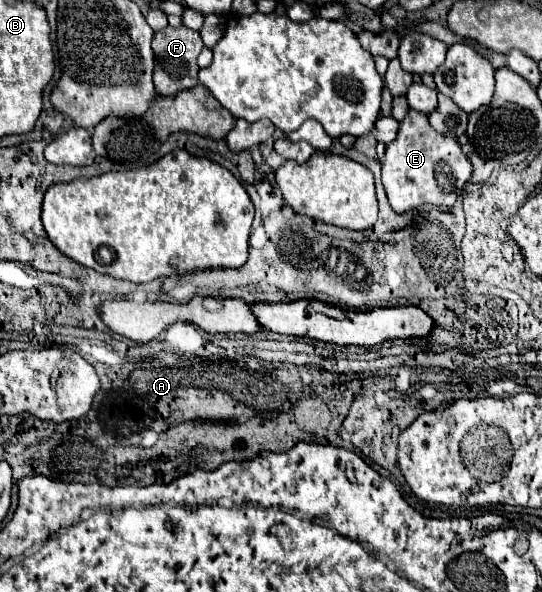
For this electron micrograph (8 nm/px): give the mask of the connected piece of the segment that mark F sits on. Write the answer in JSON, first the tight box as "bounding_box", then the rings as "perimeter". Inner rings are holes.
{"bounding_box":[152,25,204,95],"perimeter":[[[186,25],[180,27],[166,27],[162,31],[154,31],[154,41],[152,41],[152,49],[154,49],[154,87],[156,93],[160,95],[174,95],[180,89],[190,89],[198,85],[198,65],[196,59],[202,51],[204,43],[200,39],[198,31],[188,29]]]}

